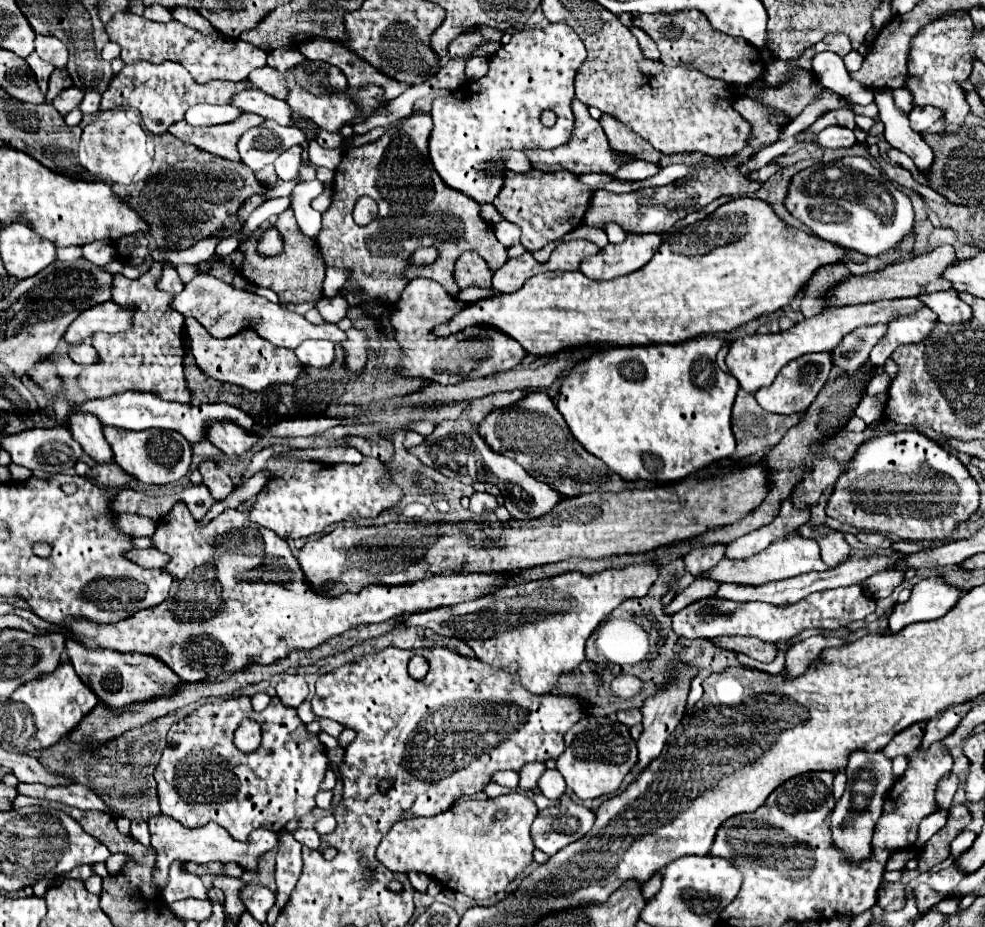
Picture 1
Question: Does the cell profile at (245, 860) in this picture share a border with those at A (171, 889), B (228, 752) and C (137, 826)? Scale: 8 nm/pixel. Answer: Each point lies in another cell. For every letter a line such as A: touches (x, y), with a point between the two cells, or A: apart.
A: touches (168, 873)
B: touches (218, 825)
C: touches (150, 834)

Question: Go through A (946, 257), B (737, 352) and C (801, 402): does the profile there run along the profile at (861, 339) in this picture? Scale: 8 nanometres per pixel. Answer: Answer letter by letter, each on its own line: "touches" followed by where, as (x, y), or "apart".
A: apart
B: touches (855, 329)
C: touches (833, 362)

